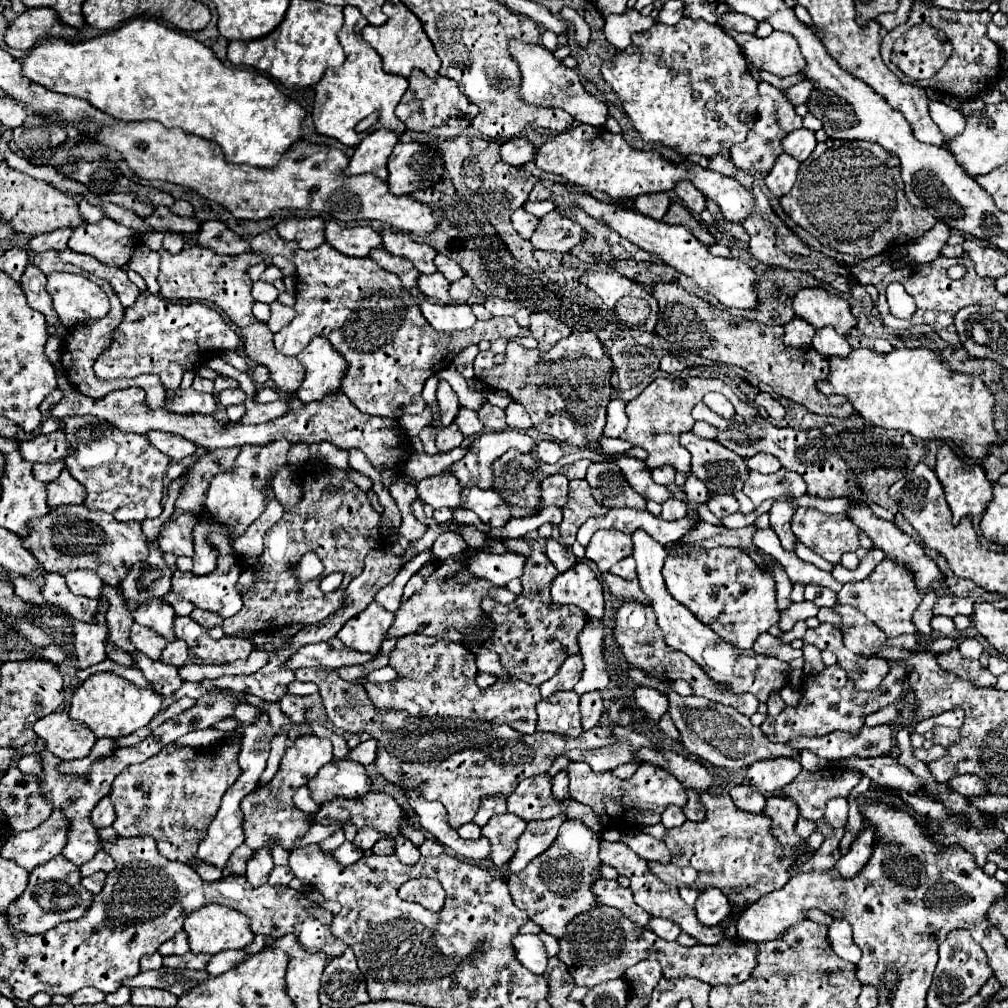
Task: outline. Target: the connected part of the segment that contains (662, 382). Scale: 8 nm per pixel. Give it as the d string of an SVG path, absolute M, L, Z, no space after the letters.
M685 376L685 378L657 378L653 380L635 400L627 402L627 416L629 416L629 426L625 428L625 432L619 436L625 442L631 442L633 446L641 446L649 456L645 460L649 470L655 470L663 464L671 464L677 472L687 474L691 468L691 456L689 452L679 444L679 434L687 432L693 428L693 418L691 418L691 410L697 402L701 402L701 398L707 392L721 392L725 398L731 400L731 404L735 406L735 412L741 416L755 416L759 414L759 410L755 406L751 406L749 402L741 402L733 390L723 384L717 378L693 378L693 376Z

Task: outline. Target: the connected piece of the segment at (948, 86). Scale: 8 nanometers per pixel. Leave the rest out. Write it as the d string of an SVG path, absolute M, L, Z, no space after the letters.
M915 4L911 8L909 20L903 26L899 26L899 28L883 34L883 40L881 40L883 62L891 64L889 56L893 52L893 42L899 38L899 34L905 32L905 28L911 28L915 24L927 22L929 26L933 26L937 30L943 30L947 34L949 42L953 44L953 54L949 56L947 64L931 80L921 80L921 82L917 80L915 82L915 80L909 78L907 84L917 84L921 88L933 88L933 90L937 90L941 94L947 94L947 96L955 98L955 100L971 100L971 98L981 96L983 92L991 90L997 84L997 80L1001 78L1001 72L1003 72L1003 66L999 62L1001 48L993 40L989 40L987 34L985 34L989 20L991 20L991 14L987 10L983 10L983 12L953 12L953 10L945 10L945 8Z

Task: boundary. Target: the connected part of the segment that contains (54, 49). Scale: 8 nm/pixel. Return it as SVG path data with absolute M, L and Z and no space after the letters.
M149 18L129 20L121 28L85 42L45 40L25 58L23 76L53 92L89 100L91 106L109 116L121 120L155 120L165 128L181 128L189 134L213 140L223 148L227 162L251 164L257 168L271 168L281 160L287 148L301 138L301 124L307 114L299 102L281 94L265 74L227 68L213 50L199 40Z

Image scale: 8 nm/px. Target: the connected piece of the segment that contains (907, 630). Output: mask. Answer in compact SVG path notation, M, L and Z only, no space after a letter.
M885 558L877 568L861 582L847 582L843 584L841 592L837 594L839 604L849 604L863 612L867 620L871 620L875 626L879 626L887 638L895 638L901 634L917 634L917 630L911 624L911 616L915 608L921 602L919 590L913 586L913 576L907 568L897 566L889 558Z

